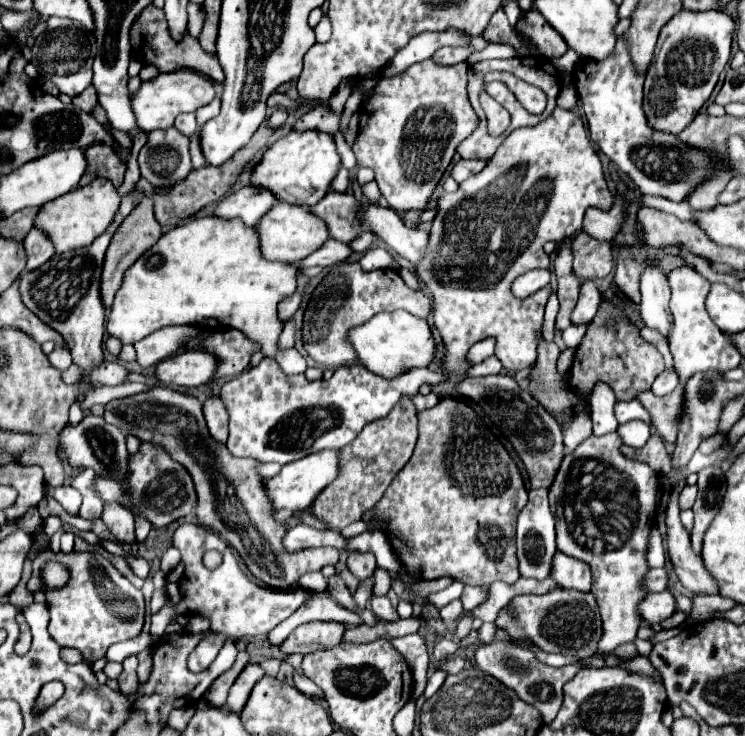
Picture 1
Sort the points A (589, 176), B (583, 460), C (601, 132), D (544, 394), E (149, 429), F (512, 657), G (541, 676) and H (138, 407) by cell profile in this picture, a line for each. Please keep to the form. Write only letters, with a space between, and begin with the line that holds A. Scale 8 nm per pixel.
A
B
C
D
E H
F G

